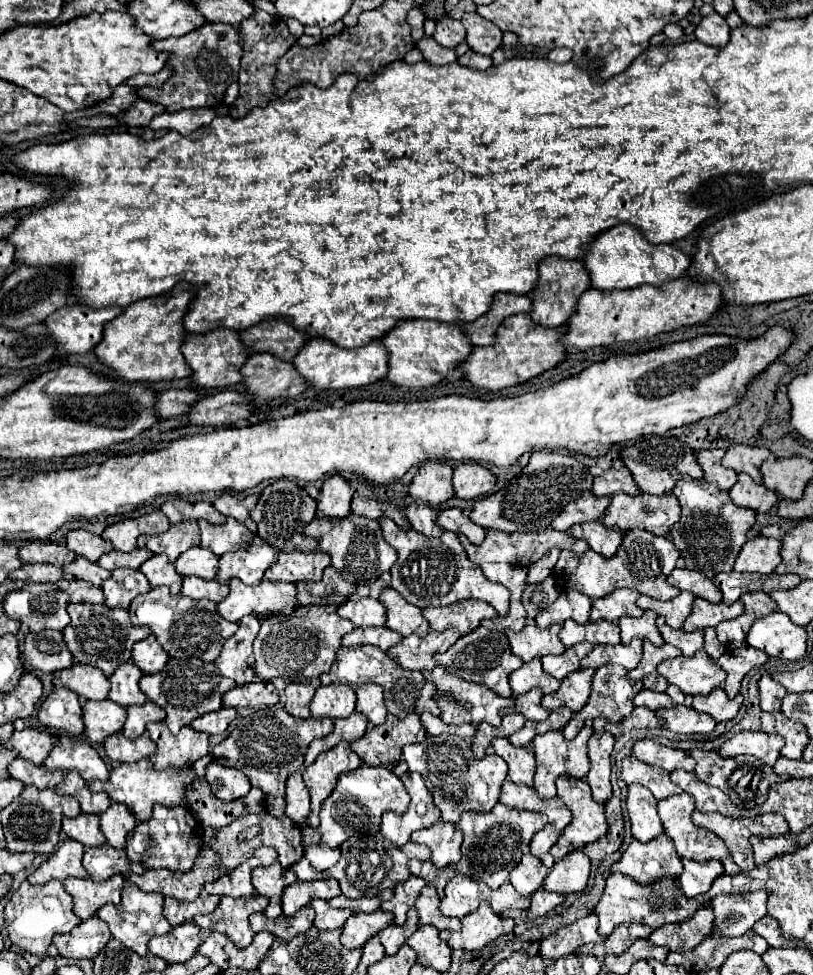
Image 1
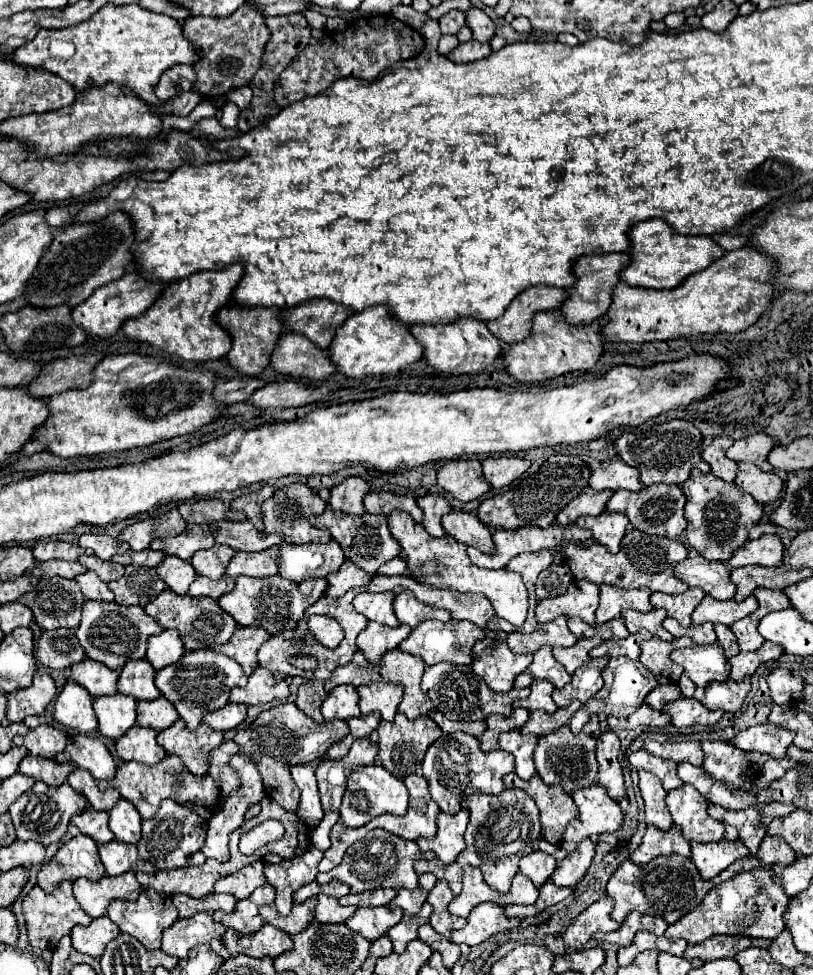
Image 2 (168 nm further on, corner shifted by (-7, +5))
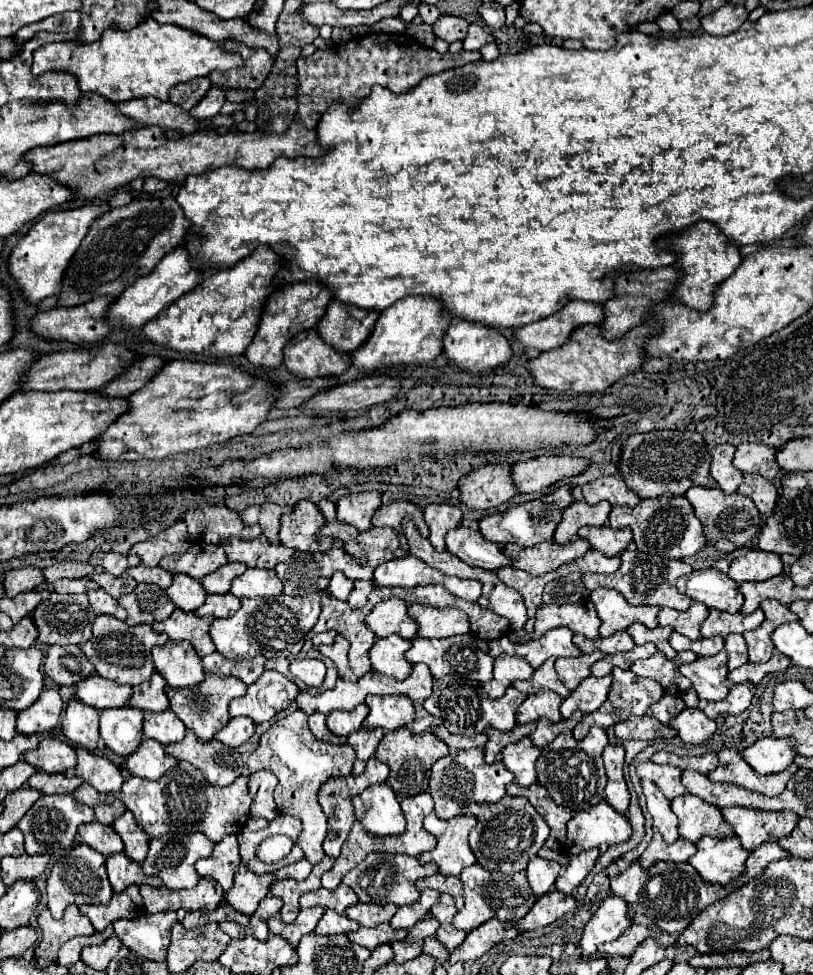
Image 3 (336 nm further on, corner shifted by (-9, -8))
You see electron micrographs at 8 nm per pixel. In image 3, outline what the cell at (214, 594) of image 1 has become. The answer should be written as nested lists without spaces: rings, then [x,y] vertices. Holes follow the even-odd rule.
[[[232,593],[224,595],[206,595],[204,605],[200,605],[194,613],[198,615],[212,615],[212,617],[230,617],[238,611],[240,599],[234,597]]]

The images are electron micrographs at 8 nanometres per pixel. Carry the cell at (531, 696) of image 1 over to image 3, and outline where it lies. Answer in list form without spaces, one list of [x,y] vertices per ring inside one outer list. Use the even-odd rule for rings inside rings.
[[[540,689],[538,693],[526,697],[526,701],[518,709],[516,721],[522,725],[528,721],[536,723],[542,717],[546,717],[552,723],[558,723],[560,721],[560,711],[558,711],[560,703],[562,703],[562,697],[558,697],[556,693],[550,693],[550,689]]]

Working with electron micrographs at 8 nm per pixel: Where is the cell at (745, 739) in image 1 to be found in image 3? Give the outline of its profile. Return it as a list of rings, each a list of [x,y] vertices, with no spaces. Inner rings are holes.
[[[764,737],[764,739],[758,739],[754,745],[750,745],[748,749],[744,749],[742,755],[754,771],[758,771],[762,775],[778,773],[794,761],[796,741]]]

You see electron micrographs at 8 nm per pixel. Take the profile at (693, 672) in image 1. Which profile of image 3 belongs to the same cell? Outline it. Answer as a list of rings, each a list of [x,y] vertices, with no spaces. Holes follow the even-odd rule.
[[[726,653],[698,657],[694,663],[680,665],[680,673],[692,681],[692,689],[702,701],[720,701],[728,695],[728,659]]]

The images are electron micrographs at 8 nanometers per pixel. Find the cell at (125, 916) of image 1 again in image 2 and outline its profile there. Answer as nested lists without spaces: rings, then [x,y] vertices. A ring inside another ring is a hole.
[[[142,890],[136,902],[112,900],[108,906],[108,916],[120,926],[122,932],[134,936],[148,950],[156,950],[160,948],[162,930],[178,920],[178,910],[170,896]]]

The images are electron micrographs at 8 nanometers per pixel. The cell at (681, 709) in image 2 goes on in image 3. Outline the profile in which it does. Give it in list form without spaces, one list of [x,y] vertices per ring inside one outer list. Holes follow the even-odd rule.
[[[684,709],[678,717],[674,717],[668,725],[678,731],[678,737],[684,743],[702,743],[706,741],[720,725],[724,723],[722,717],[708,719],[700,709]]]

